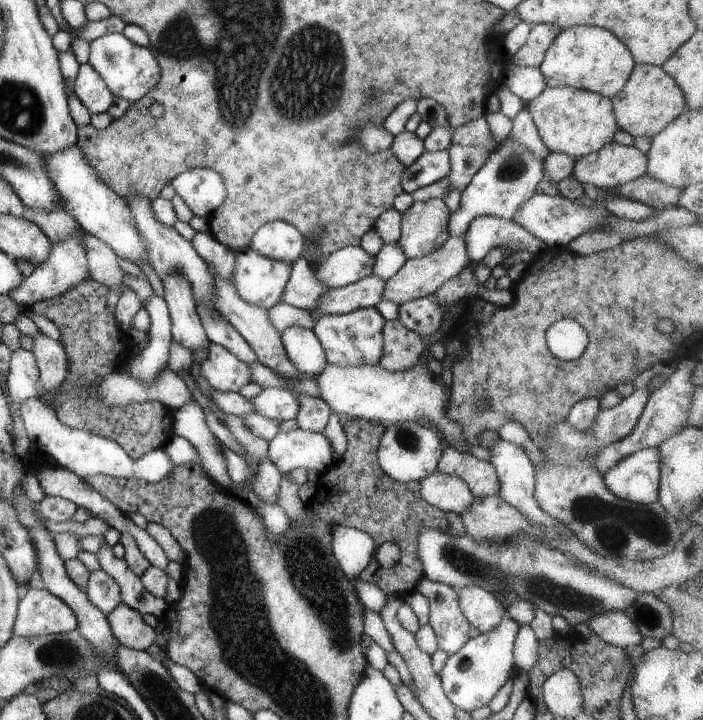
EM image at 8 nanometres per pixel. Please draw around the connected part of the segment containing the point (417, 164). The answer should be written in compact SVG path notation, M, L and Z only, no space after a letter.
M446 150L424 152L400 175L400 186L405 193L413 193L418 187L433 183L450 170Z

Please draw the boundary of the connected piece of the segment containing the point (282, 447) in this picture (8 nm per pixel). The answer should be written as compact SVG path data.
M299 428L278 431L277 435L268 442L267 458L276 466L279 473L289 473L302 467L305 470L314 469L321 474L333 462L328 441L320 433L311 433Z

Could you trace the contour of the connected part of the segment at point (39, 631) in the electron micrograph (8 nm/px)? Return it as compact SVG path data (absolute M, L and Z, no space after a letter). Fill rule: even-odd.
M28 590L18 601L12 632L21 637L69 633L76 629L72 609L57 596L44 590Z

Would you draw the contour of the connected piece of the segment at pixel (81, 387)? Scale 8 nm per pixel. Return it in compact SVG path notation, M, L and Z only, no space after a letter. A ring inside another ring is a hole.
M91 278L84 279L66 291L65 296L42 299L30 307L36 316L49 320L57 328L67 360L67 375L59 387L52 394L38 392L35 397L55 412L61 425L111 440L114 446L125 448L128 458L135 461L141 457L137 450L163 447L173 436L171 410L158 401L115 407L106 407L100 401L101 382L123 366L123 362L132 356L135 346L127 332L119 329L114 316L104 311L107 290Z

